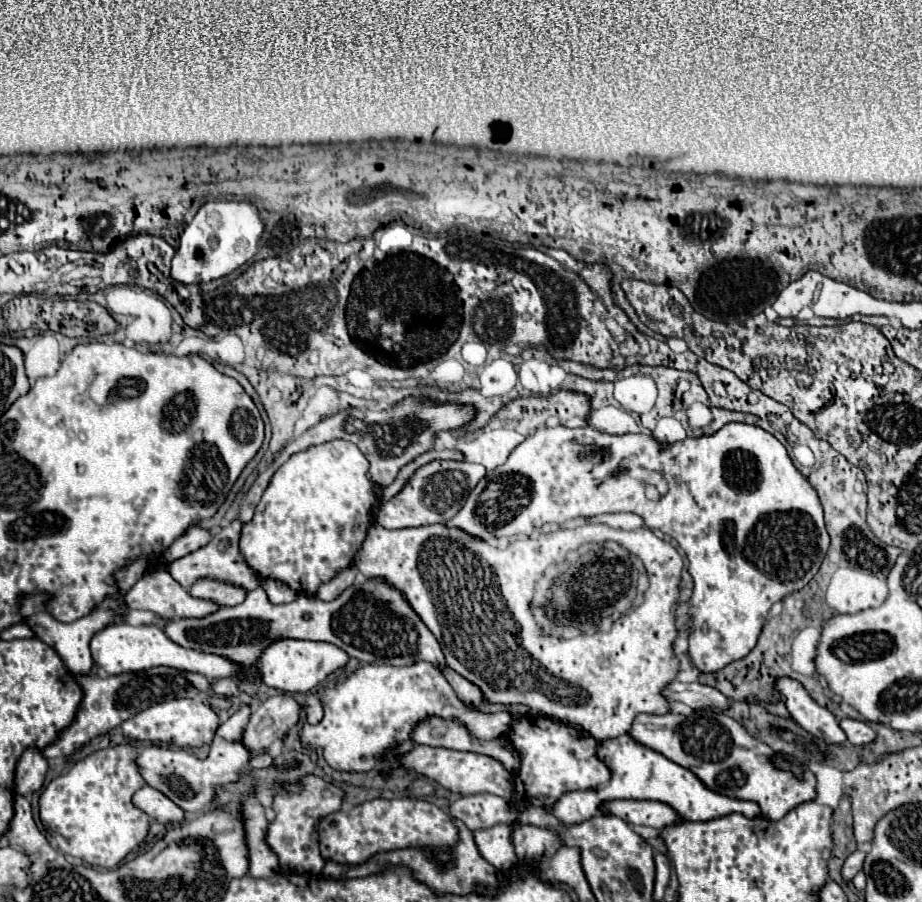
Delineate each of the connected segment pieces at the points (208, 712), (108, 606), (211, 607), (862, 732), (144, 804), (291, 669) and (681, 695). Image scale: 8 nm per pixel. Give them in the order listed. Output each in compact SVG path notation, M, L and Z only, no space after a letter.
M175 698L169 702L155 704L143 712L135 714L133 718L129 718L121 724L121 730L123 730L123 736L129 740L167 742L167 744L185 748L185 746L205 746L205 744L209 746L215 736L217 726L219 726L219 716L215 714L215 710L211 706L207 706L199 700L193 700L193 698Z
M23 594L19 598L21 606L19 606L19 614L23 616L23 620L31 626L33 634L43 640L45 644L51 644L55 648L55 652L61 656L63 664L73 672L73 674L89 674L91 672L91 666L93 666L93 660L91 660L91 650L89 650L89 642L91 642L91 636L95 632L99 632L99 628L105 628L107 624L115 624L115 620L121 620L125 608L121 606L121 598L111 598L107 596L101 604L97 604L91 614L75 620L75 622L59 622L55 620L49 612L47 612L47 600L49 600L49 594Z
M163 568L149 570L145 576L125 594L125 604L129 610L149 610L163 620L177 620L177 618L203 618L209 616L211 612L219 610L219 604L211 600L199 600L193 598L181 584L177 584Z
M841 718L839 726L843 728L847 740L851 744L869 744L869 740L875 740L875 730L867 722L851 720L851 718Z
M143 786L133 794L133 804L151 816L151 820L161 822L161 824L173 824L173 822L183 822L185 812L173 804L167 796L163 796L159 790L151 786Z
M279 640L273 642L259 658L261 682L283 690L283 692L309 692L321 684L329 674L337 672L349 662L349 656L327 642L307 642L307 640Z
M673 682L665 688L663 692L669 700L673 702L685 702L691 708L719 708L727 710L729 708L729 698L723 696L717 688L699 684L699 682Z

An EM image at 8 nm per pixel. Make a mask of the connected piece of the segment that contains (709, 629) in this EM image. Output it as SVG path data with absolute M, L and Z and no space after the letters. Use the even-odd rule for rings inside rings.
M739 422L725 424L721 430L717 430L711 436L685 438L685 440L679 440L675 444L665 444L665 446L653 434L645 434L645 432L639 432L639 434L605 434L605 432L599 432L599 430L591 428L591 426L583 426L583 428L567 428L567 426L537 428L531 436L527 436L511 452L511 456L509 456L509 460L505 464L501 464L495 470L485 474L485 478L469 494L465 506L459 510L459 514L455 518L451 518L447 522L447 526L459 526L459 528L463 528L465 532L469 532L473 536L489 540L489 534L493 534L495 538L499 538L499 536L513 536L513 534L531 534L533 526L563 524L563 522L567 522L571 518L579 518L579 516L587 518L587 516L605 514L605 512L633 512L633 514L639 514L651 530L659 530L663 534L669 534L685 550L685 554L689 558L689 574L693 576L693 582L695 582L695 588L693 588L693 594L691 594L691 600L689 600L691 602L689 616L691 616L691 620L695 624L695 632L689 636L689 656L693 658L693 664L701 672L717 672L717 670L725 668L727 664L747 656L747 652L751 652L751 648L757 644L757 638L759 638L761 628L763 628L763 624L767 620L769 608L777 600L789 596L791 592L801 590L819 572L819 566L821 566L821 562L823 562L823 558L827 554L827 548L829 548L829 534L825 530L823 508L821 508L821 502L817 498L817 492L803 478L803 474L793 466L785 446L773 434L765 432L763 428L749 426L749 424L739 424ZM723 466L725 466L725 504L723 504Z

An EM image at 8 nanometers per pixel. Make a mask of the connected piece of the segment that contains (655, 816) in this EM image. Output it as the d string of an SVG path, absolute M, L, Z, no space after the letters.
M612 800L601 804L601 812L613 814L629 824L651 826L655 830L663 830L681 822L681 816L669 804L659 801Z

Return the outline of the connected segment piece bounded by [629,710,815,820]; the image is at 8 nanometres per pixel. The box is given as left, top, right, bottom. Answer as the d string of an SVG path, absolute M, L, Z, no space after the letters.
M701 710L689 718L671 712L665 716L639 714L629 734L637 742L661 752L665 758L677 762L679 766L691 768L691 772L709 790L729 798L757 802L761 814L769 820L781 820L801 802L815 800L815 776L809 770L805 770L803 780L797 780L791 772L777 770L769 762L773 750L749 736L739 722L723 712Z

